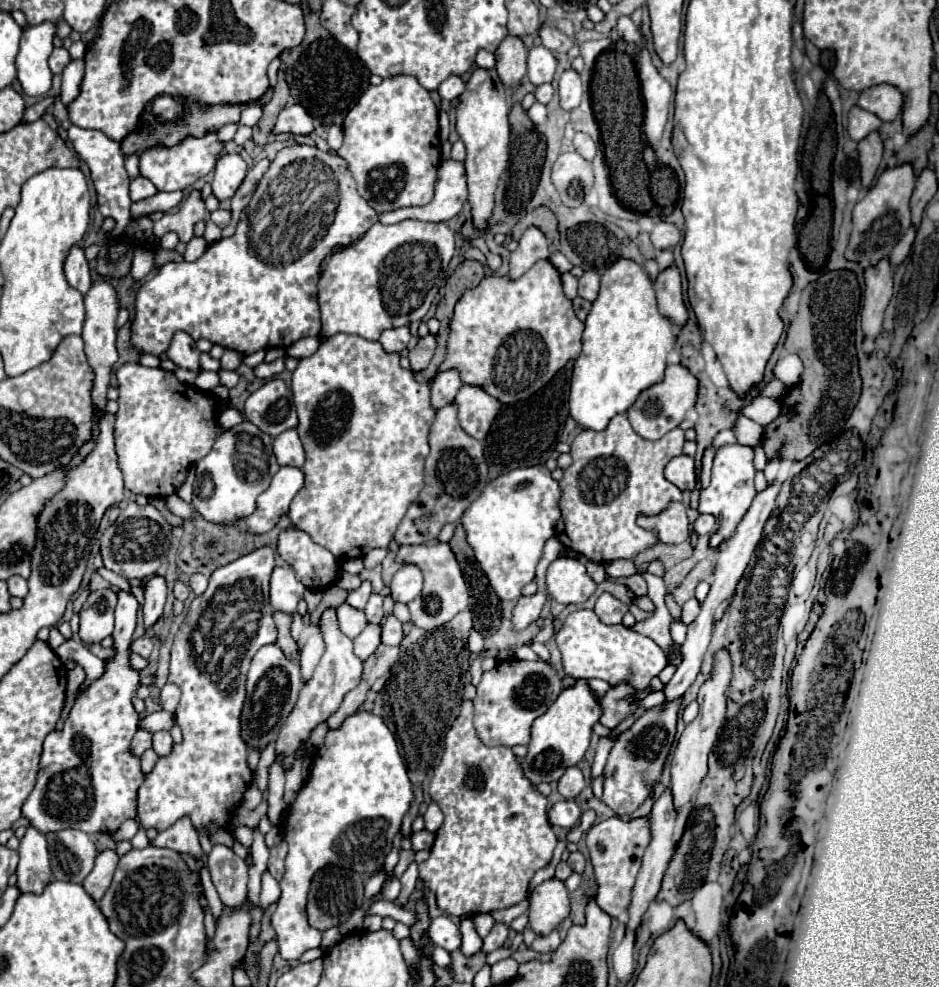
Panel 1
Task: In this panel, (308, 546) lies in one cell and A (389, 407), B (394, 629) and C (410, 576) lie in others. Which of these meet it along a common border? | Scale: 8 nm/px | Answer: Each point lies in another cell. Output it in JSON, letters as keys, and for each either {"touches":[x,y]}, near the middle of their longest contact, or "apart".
{"A":{"touches":[317,543]},"B":"apart","C":"apart"}

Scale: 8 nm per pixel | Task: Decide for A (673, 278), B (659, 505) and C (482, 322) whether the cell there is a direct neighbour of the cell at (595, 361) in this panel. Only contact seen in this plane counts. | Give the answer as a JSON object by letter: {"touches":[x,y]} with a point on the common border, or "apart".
{"A":{"touches":[659,309]},"B":{"touches":[606,426]},"C":{"touches":[580,341]}}

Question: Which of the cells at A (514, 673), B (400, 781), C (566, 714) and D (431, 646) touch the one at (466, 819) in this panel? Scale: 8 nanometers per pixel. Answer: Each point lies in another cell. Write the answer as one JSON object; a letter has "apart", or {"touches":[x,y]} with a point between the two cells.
{"A":{"touches":[479,737]},"B":"apart","C":{"touches":[528,778]},"D":{"touches":[444,738]}}

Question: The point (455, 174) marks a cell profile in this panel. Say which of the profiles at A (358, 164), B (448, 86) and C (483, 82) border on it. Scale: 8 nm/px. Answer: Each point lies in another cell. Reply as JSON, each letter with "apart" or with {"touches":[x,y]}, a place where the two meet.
{"A":{"touches":[424,204]},"B":"apart","C":{"touches":[466,182]}}

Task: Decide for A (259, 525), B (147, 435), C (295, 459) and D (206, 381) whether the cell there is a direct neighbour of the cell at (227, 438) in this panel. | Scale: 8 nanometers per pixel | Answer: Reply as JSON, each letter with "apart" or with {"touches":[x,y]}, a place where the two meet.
{"A":{"touches":[261,493]},"B":{"touches":[210,450]},"C":{"touches":[275,454]},"D":"apart"}

